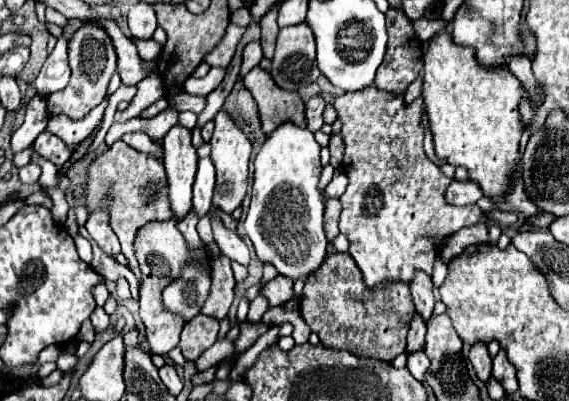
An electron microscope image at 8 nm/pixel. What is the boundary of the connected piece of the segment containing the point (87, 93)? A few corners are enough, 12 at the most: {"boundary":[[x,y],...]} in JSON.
{"boundary":[[98,21],[68,41],[72,79],[48,115],[86,117],[106,95],[116,51]]}

